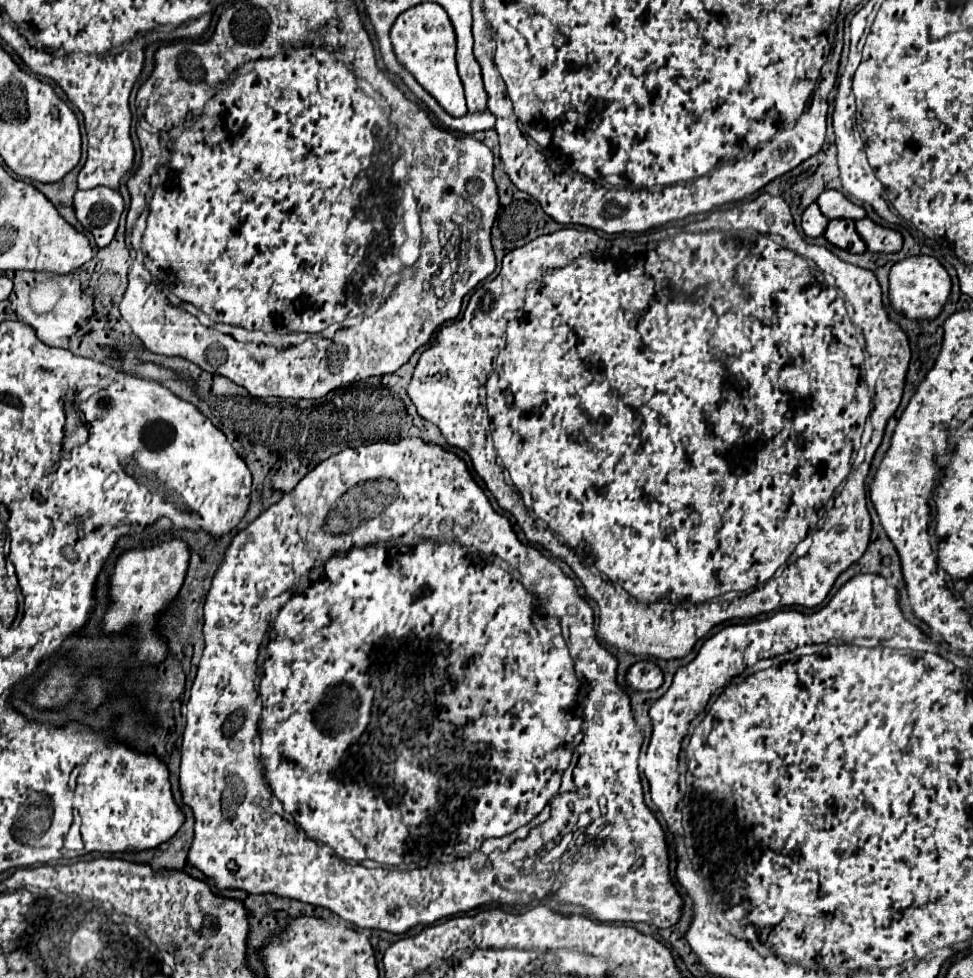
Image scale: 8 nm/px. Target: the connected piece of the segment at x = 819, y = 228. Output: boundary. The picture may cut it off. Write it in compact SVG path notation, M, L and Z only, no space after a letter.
M811 204L805 212L803 212L803 232L809 236L809 238L817 238L817 236L823 236L825 228L827 228L827 218L821 214L819 206L817 204Z

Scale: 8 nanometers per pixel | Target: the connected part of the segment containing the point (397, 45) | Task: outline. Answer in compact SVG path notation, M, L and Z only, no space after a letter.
M417 4L405 10L391 28L391 40L397 60L415 76L415 80L451 114L463 116L467 112L463 86L455 68L455 34L451 22L441 6Z

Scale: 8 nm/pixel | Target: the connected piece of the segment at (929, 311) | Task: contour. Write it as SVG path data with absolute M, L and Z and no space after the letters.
M911 256L893 264L889 274L889 298L897 312L913 320L931 320L939 316L951 292L951 278L947 270L931 256Z

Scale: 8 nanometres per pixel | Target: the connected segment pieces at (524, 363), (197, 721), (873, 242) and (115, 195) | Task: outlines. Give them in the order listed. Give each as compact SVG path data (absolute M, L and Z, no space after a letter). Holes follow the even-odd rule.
M761 194L751 202L737 204L735 208L712 211L705 219L691 222L683 228L667 226L661 230L645 232L645 234L617 236L613 240L601 238L591 230L563 228L559 232L539 236L529 244L511 250L503 258L503 268L499 276L493 282L487 282L475 290L463 318L459 322L453 322L437 330L433 344L419 356L415 372L407 386L407 396L413 400L419 416L439 426L439 430L443 432L443 436L451 446L457 446L469 454L475 472L483 478L485 486L495 496L497 504L515 516L521 530L525 530L527 540L533 544L541 544L553 556L565 560L571 566L571 570L583 582L587 596L599 602L599 610L601 610L599 636L607 644L623 652L671 660L671 658L687 656L693 650L695 642L701 640L713 626L723 624L731 618L755 618L759 614L773 612L787 606L803 606L803 608L819 606L829 594L837 576L863 556L863 552L869 546L869 534L871 534L871 516L867 512L865 478L869 472L871 458L881 444L885 424L901 402L909 360L911 360L911 350L909 350L907 334L901 330L897 322L893 322L887 316L883 308L881 286L875 274L839 260L833 252L829 252L823 246L807 244L795 230L793 216L789 212L787 202L781 196ZM867 383L874 383L875 386L872 411L871 394L869 394ZM869 412L871 412L869 417L873 436L867 444L867 454L863 464L851 472L851 462L861 446L863 424ZM495 450L501 456L503 466L509 470L511 482L515 484L517 490L503 480L503 470L501 466L497 466ZM843 480L845 480L845 486L835 496L835 506L831 508L827 522L823 524L821 530L813 532L813 546L809 554L801 560L789 562L785 566L783 578L773 578L773 574L789 560L795 546L823 518L825 514L823 508L827 500L833 496L835 488ZM727 592L739 592L737 602L709 602Z
M403 438L403 440L399 440L399 442L385 442L385 440L381 440L381 442L375 442L375 444L367 444L367 446L361 446L361 448L349 448L349 450L343 450L343 452L341 452L341 454L335 454L335 456L331 456L331 458L327 458L327 460L323 460L323 462L321 462L321 464L319 464L319 466L315 466L315 468L313 468L313 470L311 470L311 472L309 472L309 474L307 474L307 476L305 476L305 478L303 478L303 480L301 480L301 482L299 482L299 484L297 484L297 486L295 486L295 488L293 488L293 490L291 490L291 492L289 492L289 494L285 494L285 496L283 496L283 498L281 498L281 500L279 500L279 502L277 502L277 504L273 504L273 506L269 506L269 508L267 508L267 510L265 510L265 512L261 512L261 514L259 514L259 518L255 518L255 520L253 520L253 522L251 522L251 524L249 524L249 526L247 526L247 528L245 528L245 530L243 530L243 532L239 532L239 534L235 534L235 538L233 538L233 540L231 540L231 544L229 544L229 548L227 548L227 550L225 550L225 554L223 554L223 560L221 560L221 564L219 564L219 568L217 568L217 572L215 572L215 576L213 576L213 580L211 580L211 588L209 588L209 592L207 592L207 598L205 598L205 614L203 614L203 618L205 618L205 622L203 622L203 638L205 638L205 650L203 650L203 656L201 656L201 662L199 662L199 670L197 670L197 676L195 676L195 682L193 682L193 686L191 686L191 698L189 698L189 702L187 702L187 726L185 726L185 734L183 734L183 746L181 746L181 772L179 772L179 786L181 786L181 796L183 796L183 804L187 804L187 806L189 806L189 808L191 808L191 810L193 810L193 818L195 818L195 828L193 828L193 842L191 842L191 848L189 848L189 856L187 856L187 862L189 862L189 864L191 864L191 866L195 866L195 868L199 868L199 870L201 870L201 872L203 872L203 874L205 874L205 878L207 878L207 880L213 880L213 882L215 882L215 888L217 888L217 890L227 890L227 888L233 888L233 890L245 890L245 892L247 892L247 894L275 894L275 896L279 896L279 898L289 898L289 900L299 900L299 902L305 902L305 904L313 904L313 906L323 906L323 908L327 908L327 910L331 910L331 912L335 912L335 914L337 914L337 916L341 916L341 918L345 918L345 920L347 920L347 922L353 922L353 924L355 924L355 926L361 926L361 928L379 928L379 930L387 930L387 932L393 932L393 934L403 934L403 932L405 932L405 930L409 930L409 928L413 928L413 926L417 926L417 924L425 924L425 926L429 926L429 924L433 924L433 922L437 922L437 920L441 920L441 918L447 918L447 916L455 916L455 914L459 914L459 912L469 912L469 910L473 910L473 908L477 908L477 906L483 906L483 904L509 904L509 905L514 905L514 904L521 904L521 905L528 905L528 904L529 904L529 903L530 903L530 902L533 902L533 900L541 900L541 898L546 898L546 897L545 897L545 896L549 896L549 894L553 894L553 896L555 896L555 898L557 898L557 900L561 900L561 902L567 902L567 904L573 904L573 906L579 906L579 908L583 908L583 910L585 910L585 912L587 912L587 914L591 914L591 916L595 916L595 918L597 918L597 919L594 919L594 918L593 918L593 917L590 917L590 916L588 916L588 915L586 915L586 916L587 916L587 918L591 918L591 920L595 920L595 922L600 922L600 921L598 921L598 920L601 920L601 922L605 922L605 924L617 924L617 926L633 926L633 928L635 928L635 926L634 926L634 925L635 925L635 924L636 924L636 923L632 923L632 922L647 922L647 924L653 924L653 926L657 926L657 928L671 928L671 926L673 926L673 924L677 924L677 922L679 922L679 918L681 918L681 910L683 910L683 898L681 898L681 896L679 896L679 894L677 894L677 888L675 888L675 884L673 884L673 882L671 882L671 876L669 876L669 848L667 848L667 838L665 838L665 832L663 832L663 828L661 828L661 824L659 824L659 822L657 822L657 818L655 818L655 814L653 814L653 812L651 812L651 810L649 810L649 808L647 808L647 806L645 806L645 802L643 802L643 790L641 790L641 780L639 780L639 770L637 770L637 758L639 758L639 750L641 750L641 742L643 742L643 732L641 732L641 728L639 728L639 726L637 726L637 724L635 724L635 718L633 718L633 714L631 714L631 704L629 704L629 696L627 696L627 694L625 694L625 692L623 692L623 690L621 690L621 688L619 688L619 686L617 686L617 664L619 664L619 662L617 662L617 658L615 658L615 656L613 656L613 654L611 654L611 652L609 652L609 650L607 650L607 648L605 648L605 646L601 646L601 644L599 644L599 640L597 640L597 636L595 636L595 620L593 620L593 608L591 608L591 606L589 606L589 604L587 604L587 602L585 602L585 600L583 600L583 598L581 598L581 596L579 596L579 592L577 592L577 586L575 586L575 582L573 582L573 580L571 580L571 578L569 578L569 576L565 576L565 574L563 574L563 570L561 570L561 568L559 568L559 566L555 566L555 564L553 564L553 562L551 562L551 560L549 560L549 558L547 558L547 556L543 556L543 554L541 554L541 552L539 552L539 550L537 550L537 548L533 548L533 546L525 546L525 544L521 544L521 542L519 542L519 540L517 540L517 536L515 536L515 532L513 532L513 528L511 528L511 524L509 524L509 520L507 520L507 518L505 518L505 516L501 516L501 514L497 514L497 512L495 512L495 510L493 510L493 508L491 508L491 504L489 504L489 500L487 500L487 496L485 496L485 492L483 492L483 490L481 490L481 488L479 488L479 484L477 484L477 482L475 482L475 480L473 480L473 476L471 476L471 474L469 474L469 470L467 470L467 466L465 466L465 462L463 462L463 460L461 460L461 458L459 458L459 456L455 456L455 454L453 454L453 452L447 452L447 450L445 450L445 448L441 448L441 446L437 446L437 444L433 444L433 442L425 442L425 440L421 440L421 438ZM335 506L337 506L337 518L339 518L339 522L337 522L337 532L333 532L333 530L329 530L329 528L327 528L327 526L333 526L333 510L331 510L331 514L329 514L329 508L335 508ZM405 532L415 532L415 534L419 534L419 536L421 536L421 538L423 538L423 540L421 540L421 544L417 544L417 540L397 540L397 538L415 538L415 536L405 536ZM322 564L323 564L323 570L321 570L321 574L317 574L317 570L315 570L315 572L311 572L311 576L307 576L307 574L309 574L309 570L311 570L311 568L313 568L313 566L315 566L315 567L317 567L317 566L320 566L320 565L322 565ZM293 588L295 588L295 592L293 592L293 598L291 598L291 600L289 600L289 602L287 602L287 604L283 604L283 606L281 606L281 600L279 600L279 598L281 598L281 594L289 594L289 592L291 592L291 590L293 590ZM533 592L535 592L535 594L537 594L537 596L539 596L539 598L545 598L545 600L551 600L551 604L553 604L553 608L555 608L555 614L557 614L557 616L559 616L559 620L565 620L565 622L567 622L567 624L569 624L569 632L571 632L571 638L569 638L569 642L571 642L571 652L573 652L573 656L575 656L575 660L577 660L577 662L579 662L579 666L575 666L575 670L577 670L577 672L579 672L579 674L582 674L582 676L584 676L584 681L585 681L585 683L586 683L586 684L587 684L587 686L588 686L588 687L589 687L589 688L590 688L590 690L589 690L589 694L587 694L587 698L585 698L585 688L583 688L583 684L581 684L581 682L579 682L579 678L577 678L577 674L575 674L575 672L573 672L573 658L571 658L571 656L569 656L569 648L565 648L565 640L563 640L563 636L561 636L561 626L559 626L559 624L555 624L555 620L553 620L553 616L549 616L549 614L547 614L547 612L545 612L545 610L543 610L543 608L541 608L541 602L539 602L539 600L537 600L537 596L533 596ZM261 646L267 646L267 658L265 658L265 662L263 662L263 666L261 666L261 668L259 668L259 694L257 694L257 690L255 690L255 686L253 686L253 680L255 680L255 670L257 670L257 666L255 666L255 660L257 660L257 652L259 652L259 648L261 648ZM229 688L233 688L233 712L229 712ZM257 724L259 724L259 732L261 732L261 762L263 762L263 768L265 768L265 778L267 778L267 782L269 782L269 788L273 788L273 796L275 796L275 798L277 798L277 800L279 800L279 802L281 802L281 804L283 804L283 808L285 808L285 812L289 812L289 814L291 814L291 816L293 816L293 818L295 818L295 822L297 822L297 826L299 826L299 828L301 828L301 830L305 830L305 834L307 834L307 836L309 836L309 838L311 838L311 840L309 840L309 838L307 838L307 836L299 836L299 834L297 834L297 828L293 828L293 826L289 826L289 824L285 824L285 820L283 820L283 818L279 818L279 816L275 816L275 818L265 818L265 814L267 814L267 808L269 808L269 800L271 800L271 790L269 790L269 788L267 788L267 784L265 784L265 778L263 778L263 774L261 774L261 762L259 762L259 758L257 758L257 752L255 752L255 750L257 750L257 746L259 746L259 744L257 744L257 740L259 740L259 732L257 732ZM581 724L583 724L583 742L581 742L581 746L579 746L579 760L577 760L577 768L575 768L575 786L577 786L577 790L575 790L575 792L567 792L567 794L561 794L561 796L559 796L559 798L555 798L555 796L557 796L557 790L559 790L559 786L561 786L561 776L563 776L563 772L565 772L565 770L567 770L567 766L569 766L569 764L571 764L571 758L573 758L573 748L575 748L575 744L573 744L573 738L575 738L575 734L579 734L579 730L581 730ZM549 802L553 802L553 804L551 804L551 818L549 818L549 820L547 820L547 822L545 822L545 824L541 824L541 826L537 826L537 828L533 828L533 830L531 830L531 834L529 834L529 836L527 836L527 838L525 838L525 840L517 840L517 842L515 842L515 844L511 844L511 848L509 848L509 850L507 850L507 852L493 852L493 854L491 854L491 856L489 856L489 858L491 858L491 868L487 868L487 872L485 872L485 866L483 866L483 868L479 868L479 870L477 870L477 868L475 868L475 866L473 866L473 862L471 862L471 860L469 860L469 858L459 858L459 860L455 860L455 862L449 862L449 864L429 864L429 866L425 866L425 868L417 868L417 870L409 870L409 872L403 872L403 870L397 870L397 868L381 868L381 870L367 870L367 868L363 868L363 866L361 866L361 864L357 864L357 866L351 866L351 864L349 864L349 862L345 862L345 860L375 860L375 862L379 862L379 864L385 864L385 866L399 866L399 864L421 864L421 862L429 862L429 858L431 858L431 860L437 860L437 858L441 858L441 856L465 856L465 854L471 854L471 852L475 852L475 850L477 850L477 846L481 846L481 844L483 844L483 840L487 840L487 838L501 838L501 836L507 836L507 834L511 834L511 832L515 832L515 830L517 830L517 828L521 828L521 826L525 826L525 824L527 824L527 822L531 822L531 820L533 820L533 818L535 818L535 816L537 816L537 814L539 814L539 812L541 812L541 810L543 810L543 808L545 808L545 806L547 806L547 804L549 804ZM579 814L587 814L587 816L591 816L591 824L587 824L587 826L585 826L585 828L583 828L583 826L581 826L581 824L579 824L579 852L563 852L563 856L561 856L561 860L559 860L559 866L557 866L557 870L555 870L555 872L557 872L557 874L559 874L559 872L561 872L561 870L563 870L563 874L561 874L561 876L563 876L563 878L565 878L565 880L563 880L563 878L561 878L561 876L559 876L559 878L555 878L555 876L557 876L557 874L553 874L553 870L549 870L549 866L547 866L547 864L545 864L545 862L543 862L543 854L545 854L545 852L547 852L547 850L549 850L549 846L551 846L551 842L553 842L553 840L555 840L555 838L557 838L557 840L555 840L555 844L557 844L557 842L559 842L559 840L561 840L561 838L563 838L563 834L569 834L569 832L571 832L571 834L573 834L573 830L575 830L575 826L573 826L573 824L577 824L577 818L579 818ZM315 840L317 840L317 842L323 842L323 844L327 844L327 846L329 846L329 848L333 848L333 852L335 852L335 856L339 856L339 858L343 858L343 860L339 860L339 858L335 858L335 856L333 856L333 854L321 854L321 852L319 852L319 844L317 844L317 842L315 842ZM597 840L605 840L605 842L603 842L603 846L597 846ZM229 862L235 862L235 864L237 864L237 866L239 866L239 870L237 870L237 872L231 872L231 870L229 870L229 868L227 868L227 864L229 864Z
M869 218L859 220L855 226L857 226L857 234L867 244L869 252L891 254L891 252L899 252L903 246L903 238L899 232L883 228L883 226L871 222Z
M103 186L93 190L77 190L73 208L77 220L87 232L93 234L99 248L107 246L113 240L123 212L123 198L117 190Z

